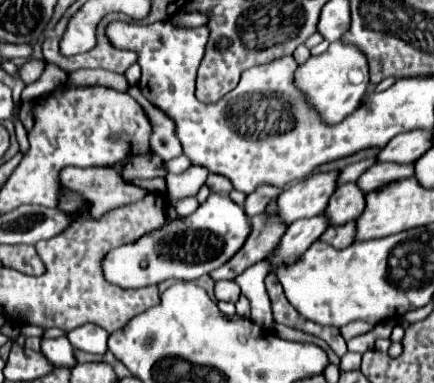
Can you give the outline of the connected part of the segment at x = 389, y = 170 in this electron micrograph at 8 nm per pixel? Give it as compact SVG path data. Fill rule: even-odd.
M374 164L356 180L356 186L364 194L368 194L372 190L378 190L380 186L386 186L388 182L392 182L396 178L408 178L408 176L412 176L412 164L408 164L408 166L400 166L400 164Z

